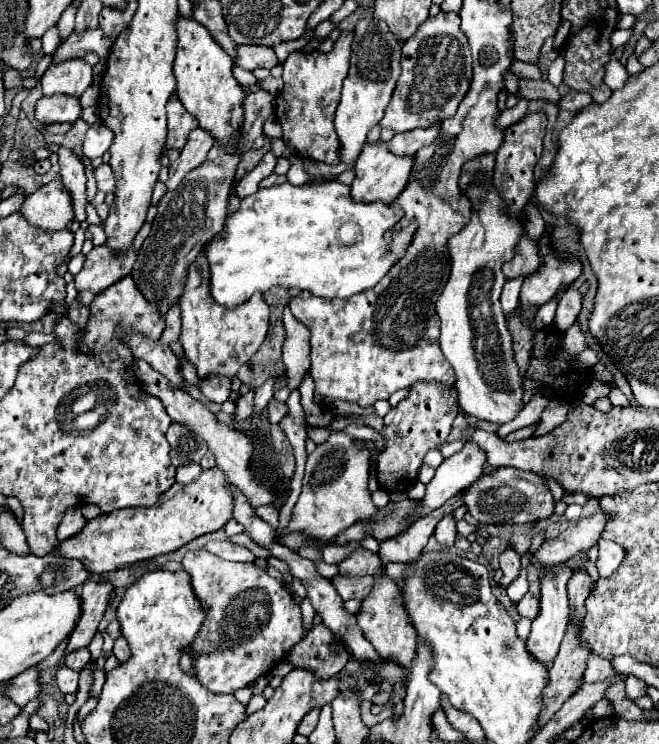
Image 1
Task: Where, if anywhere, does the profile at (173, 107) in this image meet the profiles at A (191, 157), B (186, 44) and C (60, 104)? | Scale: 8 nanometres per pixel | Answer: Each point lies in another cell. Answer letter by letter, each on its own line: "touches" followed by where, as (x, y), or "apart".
A: touches (188, 136)
B: touches (186, 109)
C: apart

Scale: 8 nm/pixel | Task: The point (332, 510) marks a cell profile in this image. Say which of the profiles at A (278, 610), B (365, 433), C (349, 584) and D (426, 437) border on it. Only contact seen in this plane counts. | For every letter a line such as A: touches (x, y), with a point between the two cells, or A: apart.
A: apart
B: touches (347, 435)
C: apart
D: touches (367, 450)

